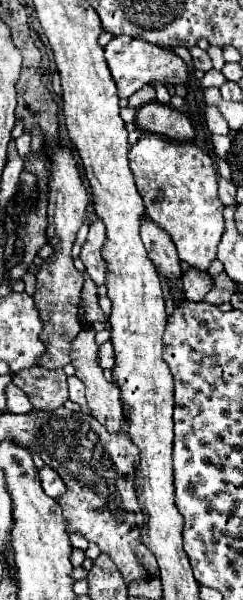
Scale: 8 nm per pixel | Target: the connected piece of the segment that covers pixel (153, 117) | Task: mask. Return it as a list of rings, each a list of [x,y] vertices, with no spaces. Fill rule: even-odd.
[[[149,102],[141,106],[137,110],[135,122],[141,130],[149,130],[149,132],[167,136],[171,140],[187,142],[193,138],[193,124],[189,116],[177,108],[171,108],[169,104]]]

